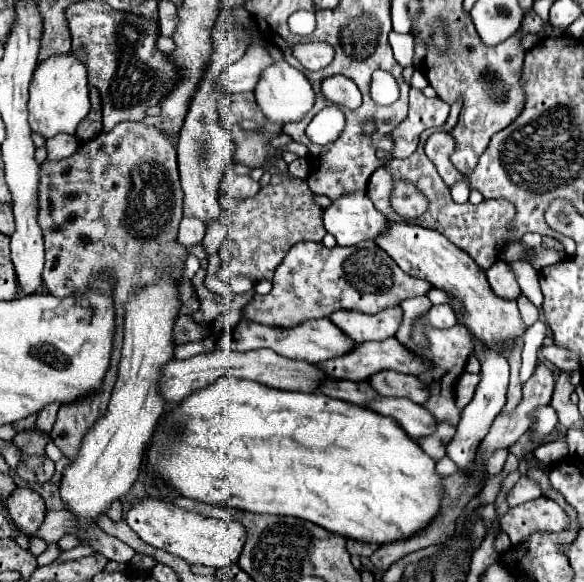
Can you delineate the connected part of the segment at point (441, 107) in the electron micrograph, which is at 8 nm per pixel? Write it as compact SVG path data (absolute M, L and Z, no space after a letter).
M409 89L409 115L393 131L393 157L409 157L419 143L419 135L429 127L441 127L449 117L449 105L441 99L427 99L419 89Z

